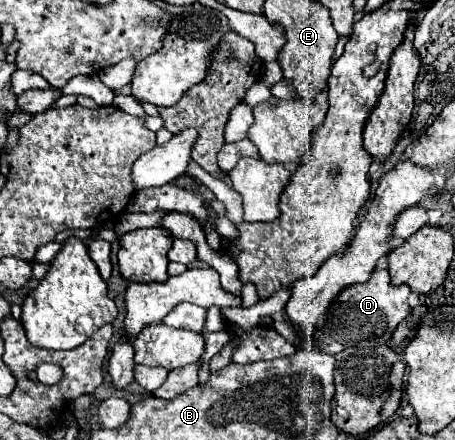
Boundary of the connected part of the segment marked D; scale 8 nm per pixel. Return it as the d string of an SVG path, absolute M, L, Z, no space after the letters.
M373 269L367 283L345 287L327 309L325 331L331 339L345 347L375 347L387 343L395 327L411 313L407 303L411 289L407 285L393 285L387 269Z

